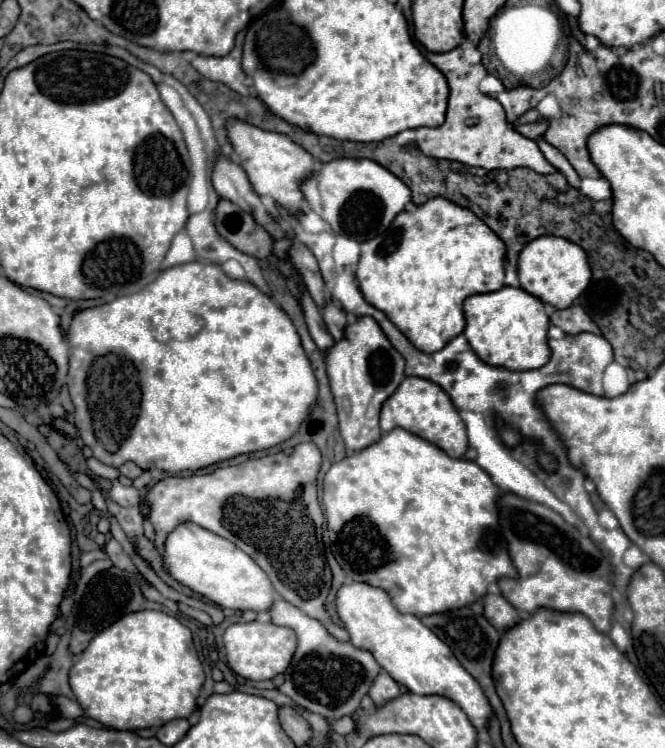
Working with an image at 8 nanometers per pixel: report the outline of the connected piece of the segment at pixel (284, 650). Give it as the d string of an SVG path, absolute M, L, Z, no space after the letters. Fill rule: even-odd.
M234 623L224 633L224 647L226 647L226 659L234 673L238 673L244 679L252 681L264 681L274 679L276 675L284 673L292 661L292 655L296 651L296 635L288 627L276 627L274 623Z

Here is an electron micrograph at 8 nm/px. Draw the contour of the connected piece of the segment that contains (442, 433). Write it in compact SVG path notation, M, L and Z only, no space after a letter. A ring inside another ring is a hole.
M406 377L398 385L398 389L384 401L382 411L380 411L380 429L382 433L388 433L392 431L392 427L402 427L430 441L432 445L440 447L450 457L464 457L468 449L466 425L456 413L452 399L448 399L448 393L442 387L422 377Z

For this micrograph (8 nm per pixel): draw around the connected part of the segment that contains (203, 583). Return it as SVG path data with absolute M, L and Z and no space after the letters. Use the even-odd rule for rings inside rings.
M180 523L174 527L164 541L162 561L166 571L182 585L192 589L194 593L214 601L226 609L246 611L252 609L256 613L268 611L272 607L272 599L276 599L276 591L272 583L268 583L268 575L234 543L228 539L192 523Z

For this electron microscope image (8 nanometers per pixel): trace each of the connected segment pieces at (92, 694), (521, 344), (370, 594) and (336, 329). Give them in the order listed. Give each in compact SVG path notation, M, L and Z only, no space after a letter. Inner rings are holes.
M138 611L136 615L124 615L124 619L120 619L120 623L112 623L112 627L106 627L104 631L100 631L88 645L88 649L82 653L80 661L76 661L70 669L70 687L78 699L78 703L82 705L84 713L92 719L96 719L98 723L102 723L104 727L110 729L118 729L118 731L134 731L134 729L146 729L146 727L162 727L168 721L174 719L188 719L192 715L192 711L196 709L196 699L200 695L200 689L204 685L204 669L202 663L198 659L198 653L194 649L192 643L192 633L186 625L182 625L176 617L166 615L162 611Z
M502 287L492 293L472 295L464 301L466 329L464 335L476 355L492 367L508 367L510 371L540 369L548 363L552 349L548 347L550 319L540 299L520 287Z
M344 583L336 591L336 611L350 633L350 643L358 649L370 651L394 681L416 695L442 695L452 699L456 705L460 705L476 729L486 727L492 707L476 679L468 675L458 661L454 661L452 649L428 627L424 627L418 617L400 613L384 589L368 583Z
M328 301L324 307L322 307L322 319L324 319L324 325L326 329L330 331L330 335L334 339L342 339L344 335L344 327L346 327L346 313L332 301Z

